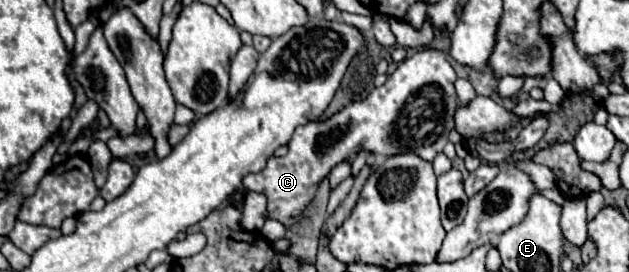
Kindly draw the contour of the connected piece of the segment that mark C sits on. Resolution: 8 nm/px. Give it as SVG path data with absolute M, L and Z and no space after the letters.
M417 51L403 59L387 77L385 85L375 87L369 97L349 103L325 121L299 125L289 141L289 153L285 157L271 157L263 171L247 175L242 181L244 188L265 195L269 219L277 219L289 229L303 217L303 211L313 201L319 183L329 171L341 161L353 163L359 151L381 153L385 157L415 153L425 161L433 161L443 151L449 141L449 131L455 127L453 115L459 107L453 87L455 79L457 75L443 51Z

